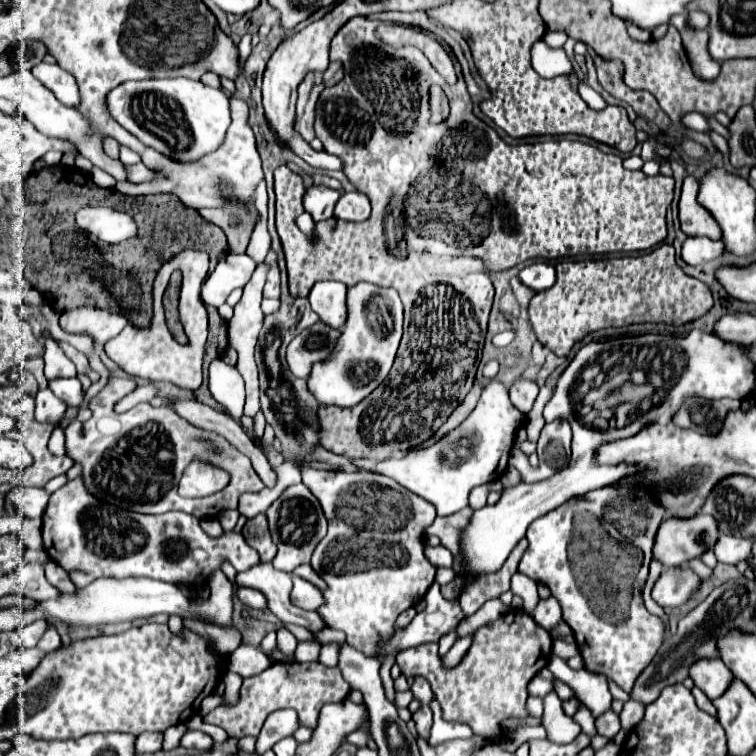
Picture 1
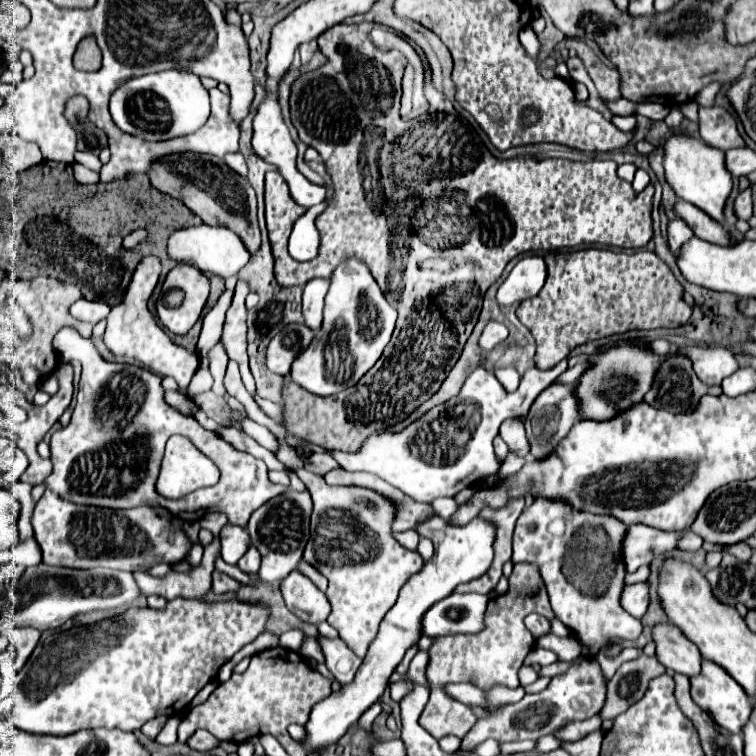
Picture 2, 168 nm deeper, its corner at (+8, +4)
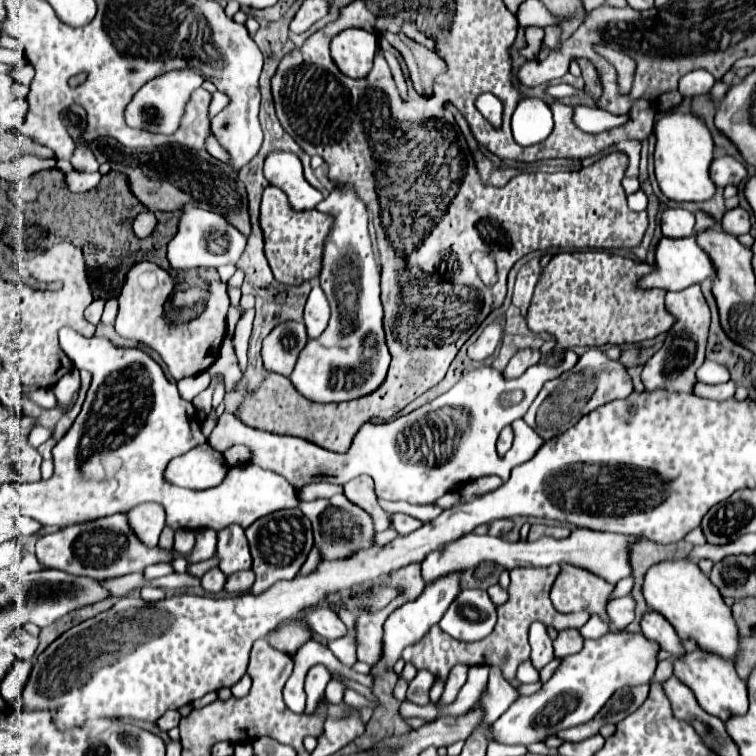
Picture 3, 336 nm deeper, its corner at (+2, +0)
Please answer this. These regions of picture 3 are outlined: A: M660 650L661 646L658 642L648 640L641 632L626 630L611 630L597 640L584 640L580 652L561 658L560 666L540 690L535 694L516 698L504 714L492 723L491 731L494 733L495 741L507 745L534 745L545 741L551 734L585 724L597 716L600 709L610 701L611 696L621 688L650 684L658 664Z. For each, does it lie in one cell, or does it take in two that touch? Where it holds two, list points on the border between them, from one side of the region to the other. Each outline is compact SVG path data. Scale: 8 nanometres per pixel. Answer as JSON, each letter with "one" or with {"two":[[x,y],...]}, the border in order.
{"A":"one"}

